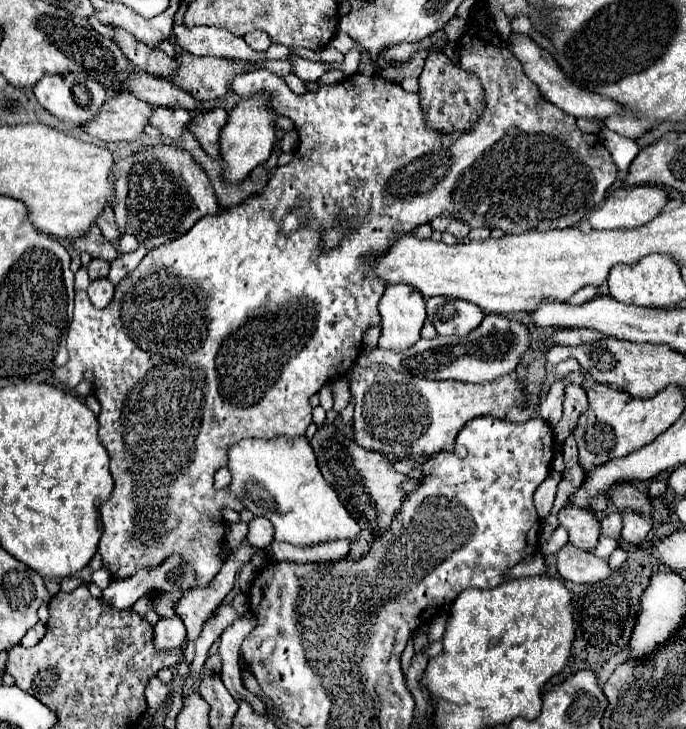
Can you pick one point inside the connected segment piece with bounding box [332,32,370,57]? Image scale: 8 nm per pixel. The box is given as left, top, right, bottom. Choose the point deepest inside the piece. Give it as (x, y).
(342, 43)

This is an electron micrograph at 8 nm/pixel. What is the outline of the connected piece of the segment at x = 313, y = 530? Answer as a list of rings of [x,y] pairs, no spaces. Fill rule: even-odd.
[[[246,438],[230,448],[228,458],[228,470],[232,472],[230,490],[254,516],[264,516],[272,522],[274,542],[306,548],[332,540],[348,540],[352,544],[360,536],[360,526],[320,474],[316,456],[306,438],[294,442],[286,438],[272,442]]]

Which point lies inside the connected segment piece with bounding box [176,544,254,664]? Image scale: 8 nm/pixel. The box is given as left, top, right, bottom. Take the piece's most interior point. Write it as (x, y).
(195, 608)

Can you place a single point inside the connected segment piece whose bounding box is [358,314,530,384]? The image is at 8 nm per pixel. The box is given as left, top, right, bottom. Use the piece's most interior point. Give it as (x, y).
(479, 357)

